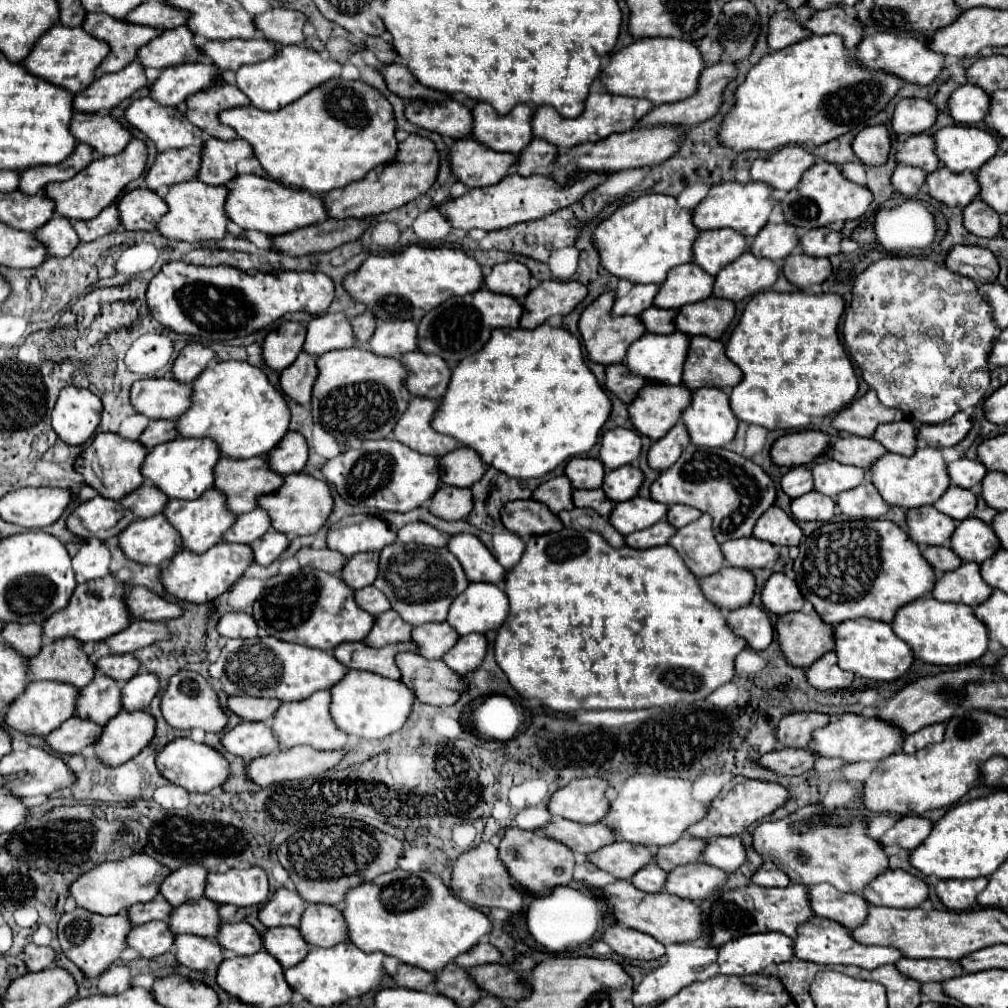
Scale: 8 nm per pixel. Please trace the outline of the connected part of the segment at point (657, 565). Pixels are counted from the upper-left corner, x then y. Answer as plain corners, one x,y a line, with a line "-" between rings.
562,529
558,533
530,537
520,563
506,573
504,593
510,601
510,613
508,613
504,625
498,629
498,635
494,641
496,663
506,673
510,685
518,691
518,695
522,699
538,701
542,707
552,709
556,713
572,713
576,709
628,711
628,709
674,705
678,701
688,701
688,703
702,701
714,689
732,681
734,659
746,647
746,641
742,637
736,637
730,631
730,627
726,625
722,611
704,599
696,577
692,577
692,573
686,569
684,561
678,557
678,553
670,545
662,545
658,549
630,549
630,547
612,549
598,533
574,531
574,529

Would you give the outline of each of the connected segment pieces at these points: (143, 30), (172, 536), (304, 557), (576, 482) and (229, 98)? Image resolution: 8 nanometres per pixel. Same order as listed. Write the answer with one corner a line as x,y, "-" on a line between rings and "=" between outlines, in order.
88,13
82,29
110,43
110,55
100,65
102,73
114,73
124,69
136,59
142,45
146,45
154,37
160,37
166,31
150,29
146,25
130,25
128,21
120,21
104,13
=
164,515
132,521
118,535
118,547
128,559
140,565
162,565
182,549
180,535
=
300,549
296,553
296,559
300,563
300,567
314,567
314,569
322,569
326,573
334,573
334,575
340,575
346,559
336,553
336,551
330,551
330,549
=
572,457
564,469
564,475
574,489
598,489
604,481
604,473
604,465
598,459
588,457
=
220,81
214,87
188,97
186,103
188,103
186,117
188,117
188,121
192,125
196,125
198,129
202,129
204,133
208,133
208,135
212,135
216,139
234,141
238,135
234,133
234,129
224,127
218,121
218,115
222,111
226,111
226,109
250,105
250,99
236,85

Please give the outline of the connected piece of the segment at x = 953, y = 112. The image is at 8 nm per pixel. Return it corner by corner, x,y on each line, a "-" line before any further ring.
972,83
958,87
948,99
948,113
960,125
980,123
988,107
990,107
990,97

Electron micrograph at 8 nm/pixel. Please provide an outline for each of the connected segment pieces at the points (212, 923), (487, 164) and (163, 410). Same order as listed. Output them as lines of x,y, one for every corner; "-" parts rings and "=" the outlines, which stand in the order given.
208,897
190,899
176,907
170,917
172,933
196,933
202,937
216,937
220,927
220,905
214,905
=
472,137
460,139
450,147
452,171
468,187
496,185
514,169
514,161
518,161
518,155
482,149
=
168,377
142,379
132,385
130,403
148,419
176,419
190,405
190,385

